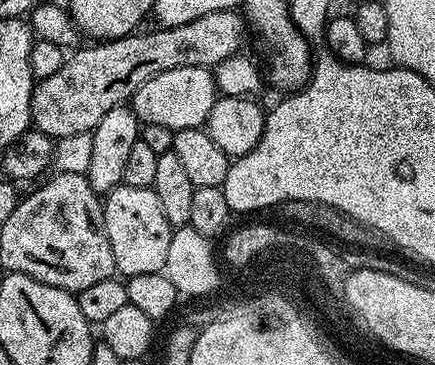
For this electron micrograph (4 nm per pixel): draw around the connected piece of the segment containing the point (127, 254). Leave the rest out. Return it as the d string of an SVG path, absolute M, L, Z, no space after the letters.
M121 184L103 195L102 205L106 236L110 240L110 252L114 252L117 271L128 278L142 276L146 272L161 273L174 227L167 222L154 190Z

